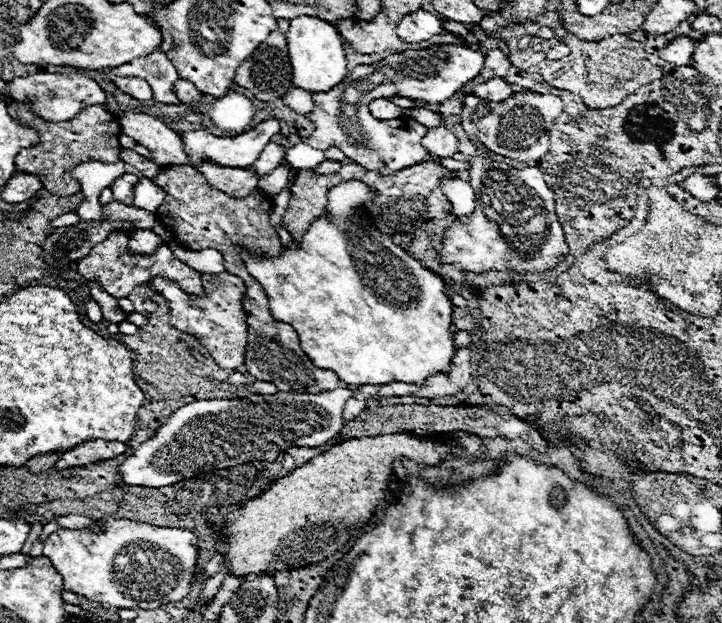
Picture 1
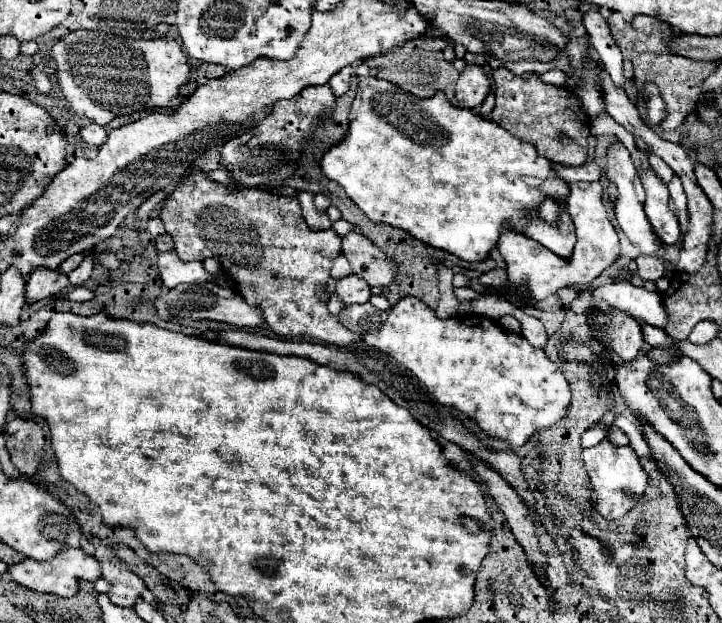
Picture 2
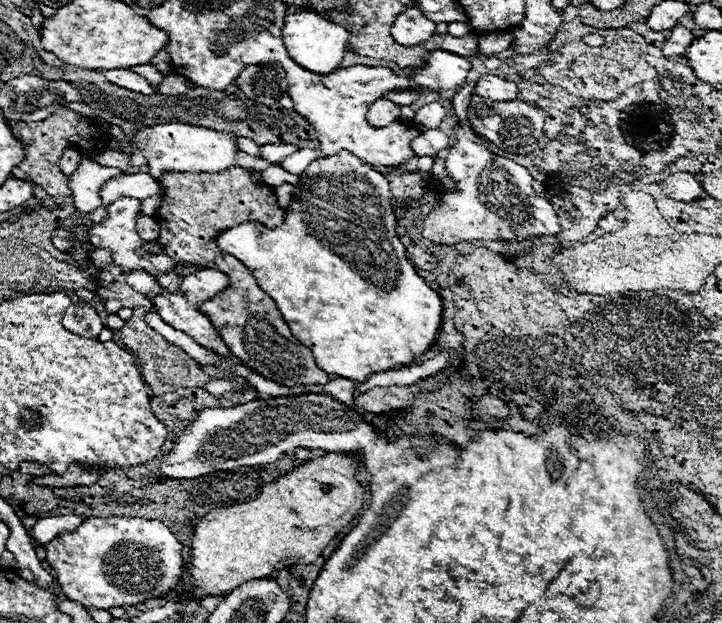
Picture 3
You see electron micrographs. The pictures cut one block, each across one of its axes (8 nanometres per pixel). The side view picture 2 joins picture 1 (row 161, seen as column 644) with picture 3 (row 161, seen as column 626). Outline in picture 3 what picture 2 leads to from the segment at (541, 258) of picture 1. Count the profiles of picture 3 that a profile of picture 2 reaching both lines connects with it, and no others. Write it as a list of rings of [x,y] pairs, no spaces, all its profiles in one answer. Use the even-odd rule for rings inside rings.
[[[468,124],[458,130],[458,142],[448,148],[446,170],[458,182],[458,192],[442,192],[440,206],[424,220],[422,236],[444,246],[470,240],[532,240],[538,236],[556,236],[560,232],[554,206],[536,194],[532,174],[516,162],[494,156],[486,144],[474,142]]]

